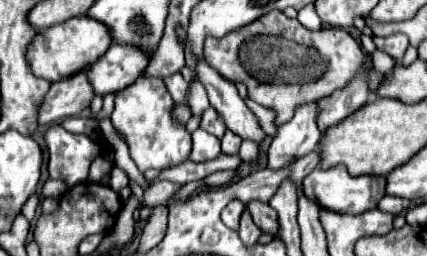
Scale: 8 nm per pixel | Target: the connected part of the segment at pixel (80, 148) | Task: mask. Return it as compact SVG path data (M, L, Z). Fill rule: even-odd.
M60 125L48 127L44 143L48 149L48 177L60 179L68 187L84 183L90 163L100 157L100 139L70 133Z

